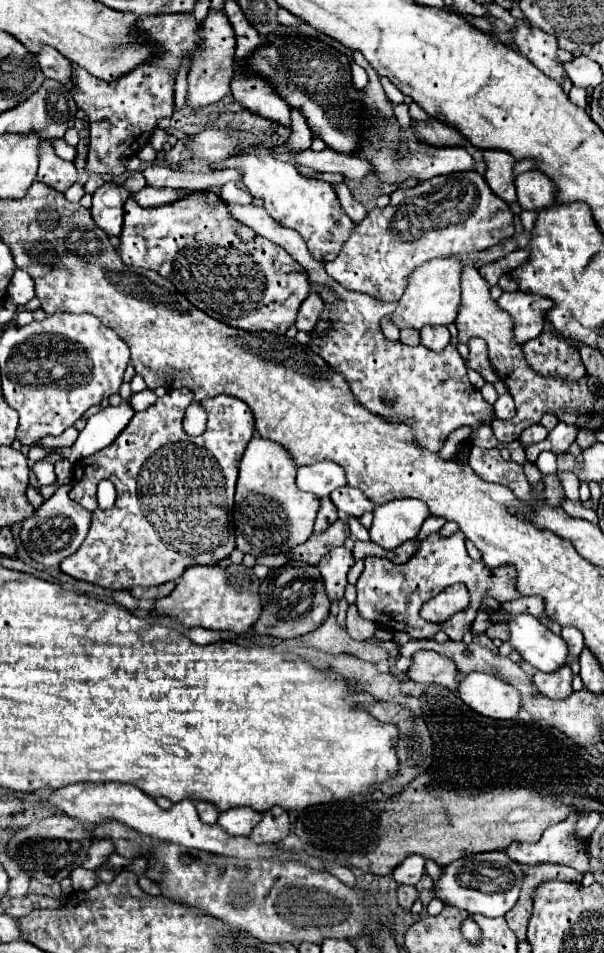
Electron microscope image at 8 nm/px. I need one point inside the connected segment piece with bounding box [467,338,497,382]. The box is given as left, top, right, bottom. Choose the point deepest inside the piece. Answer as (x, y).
(478, 360)

